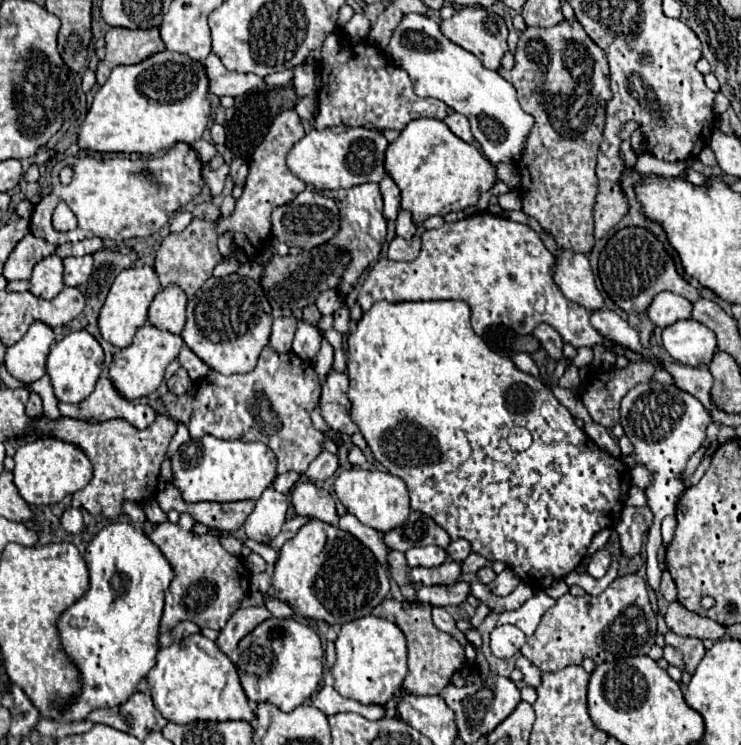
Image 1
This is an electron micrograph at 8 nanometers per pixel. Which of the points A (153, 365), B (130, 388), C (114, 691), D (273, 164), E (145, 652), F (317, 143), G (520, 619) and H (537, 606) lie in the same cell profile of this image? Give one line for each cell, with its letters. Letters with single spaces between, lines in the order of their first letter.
A B
C E
D
F
G H

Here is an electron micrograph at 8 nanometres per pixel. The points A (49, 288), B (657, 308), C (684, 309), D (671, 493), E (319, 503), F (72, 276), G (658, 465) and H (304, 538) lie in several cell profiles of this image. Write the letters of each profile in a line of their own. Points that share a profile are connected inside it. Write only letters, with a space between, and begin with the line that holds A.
A
B C
D G
E
F
H

